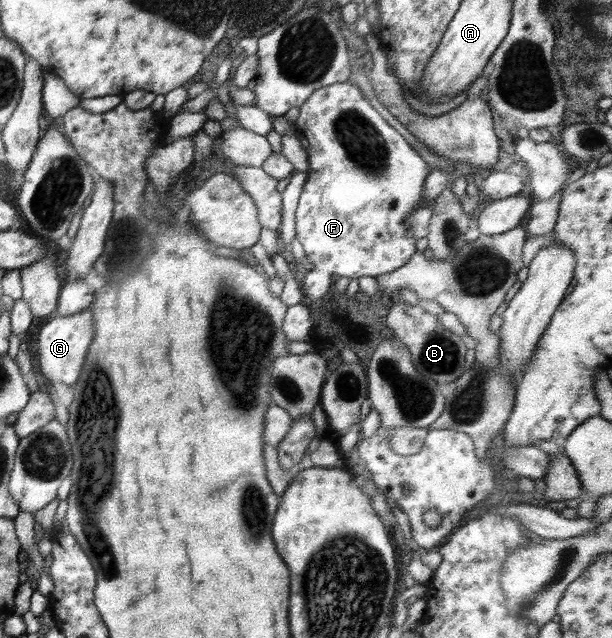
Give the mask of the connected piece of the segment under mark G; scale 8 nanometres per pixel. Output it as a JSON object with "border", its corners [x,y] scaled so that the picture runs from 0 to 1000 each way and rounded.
{"border":[[[149,483],[136,486],[132,491],[123,494],[100,497],[96,494],[83,498],[80,505],[67,513],[64,519],[64,530],[57,541],[57,558],[64,566],[64,578],[70,586],[72,592],[77,592],[83,603],[90,597],[100,597],[113,607],[119,605],[123,597],[127,596],[131,585],[134,585],[137,566],[141,566],[141,556],[145,550],[149,536],[152,534],[154,525],[154,487]]]}

